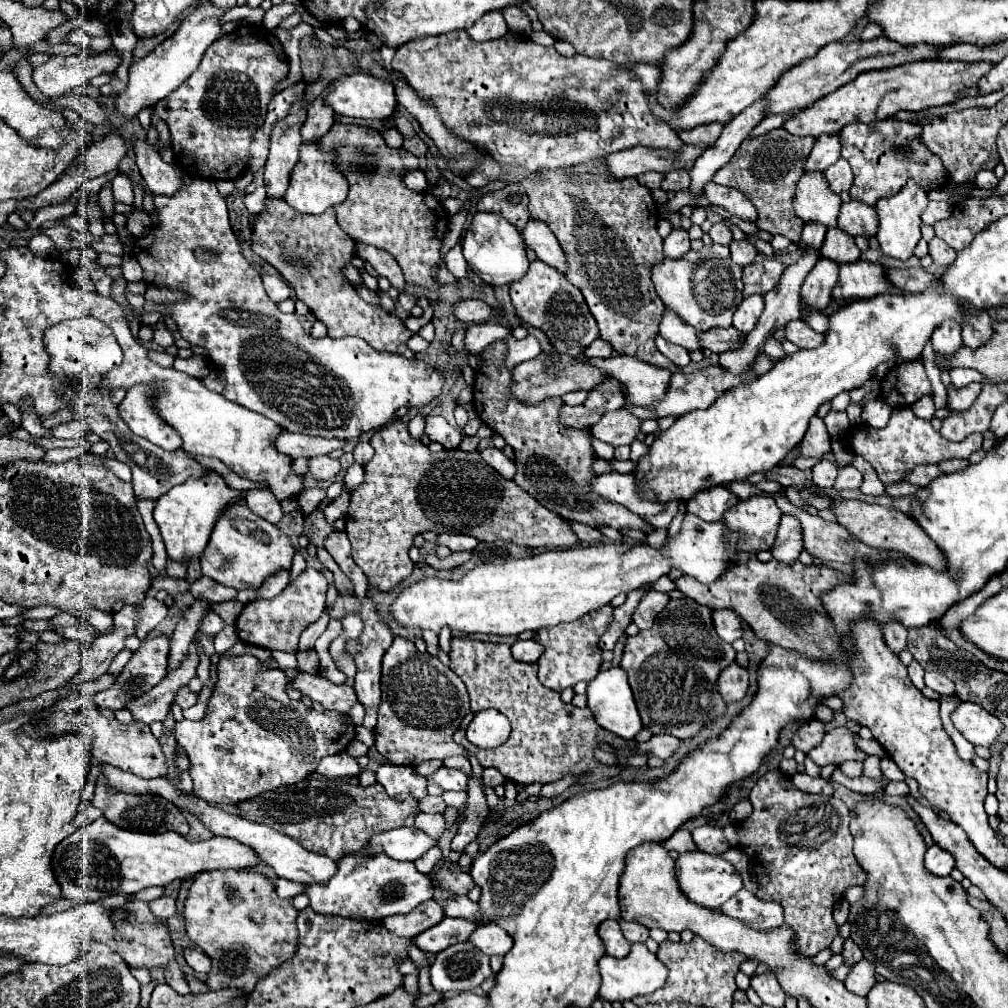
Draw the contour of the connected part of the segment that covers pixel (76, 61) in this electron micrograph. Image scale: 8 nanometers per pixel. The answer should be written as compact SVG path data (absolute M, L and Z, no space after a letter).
M107 49L99 55L55 55L47 63L35 67L33 83L47 97L61 97L71 89L85 85L89 79L101 73L113 73L121 63L121 55L115 49Z

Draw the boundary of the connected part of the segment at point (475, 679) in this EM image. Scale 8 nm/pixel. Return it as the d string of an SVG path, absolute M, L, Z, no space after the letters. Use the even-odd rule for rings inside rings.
M453 637L449 657L449 669L453 669L461 677L471 699L471 713L455 731L453 741L473 753L479 759L481 767L497 769L515 785L545 785L565 775L573 775L573 783L577 785L595 783L603 777L611 777L611 767L603 767L595 757L595 749L601 743L611 745L617 755L621 755L623 751L623 757L631 757L637 749L637 743L633 739L625 741L599 727L587 707L577 709L571 703L563 703L557 691L541 687L537 679L537 663L515 661L507 643L483 643ZM483 709L497 709L511 723L511 735L501 747L479 749L465 737L465 729L471 723L473 715Z

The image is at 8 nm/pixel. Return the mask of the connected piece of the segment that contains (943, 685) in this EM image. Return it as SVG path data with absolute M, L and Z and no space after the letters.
M927 671L927 673L925 673L925 685L931 687L933 691L937 691L939 695L953 695L953 693L955 693L953 681L947 679L947 677L941 675L941 673L935 673L935 671Z

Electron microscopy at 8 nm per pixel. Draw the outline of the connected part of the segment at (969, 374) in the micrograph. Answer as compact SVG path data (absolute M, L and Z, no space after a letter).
M953 369L953 371L949 371L949 375L951 375L951 385L955 389L963 389L971 381L983 381L983 375L977 375L977 371L973 371L973 369Z

